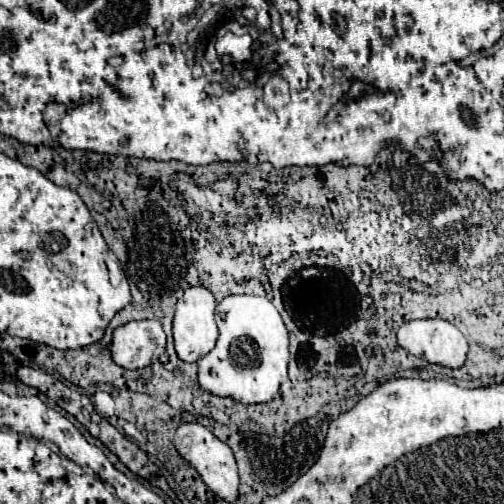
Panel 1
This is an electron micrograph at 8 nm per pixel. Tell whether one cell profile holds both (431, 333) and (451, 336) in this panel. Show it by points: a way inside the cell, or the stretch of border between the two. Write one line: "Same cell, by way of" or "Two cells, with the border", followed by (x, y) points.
Same cell, by way of (434, 324)

